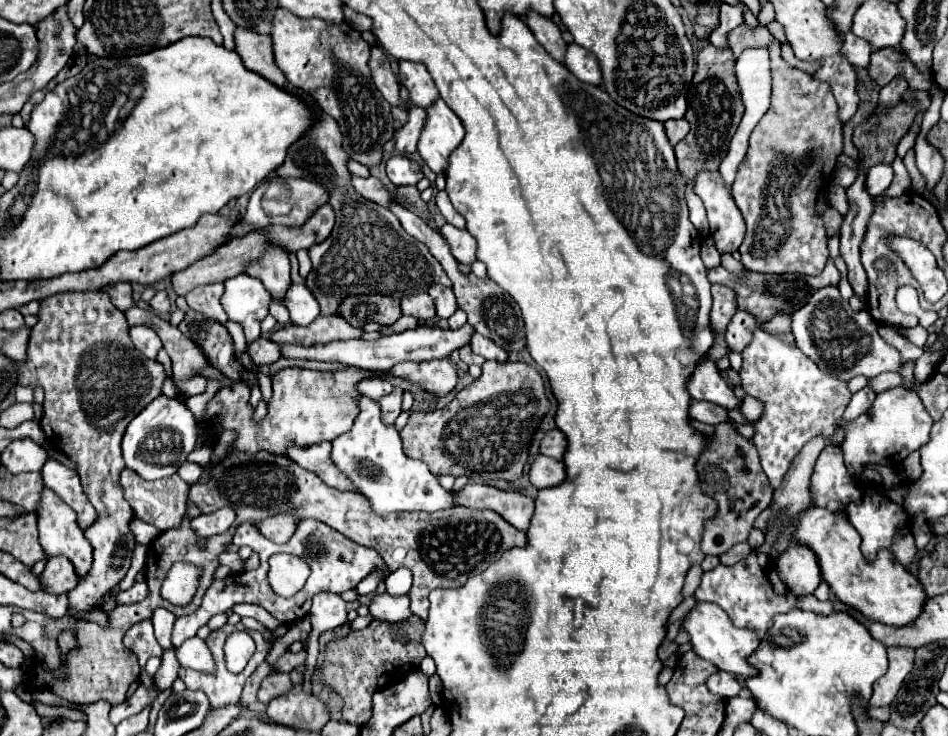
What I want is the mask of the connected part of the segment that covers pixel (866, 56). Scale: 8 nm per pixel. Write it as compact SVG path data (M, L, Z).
M850 32L844 36L844 46L842 46L842 52L850 58L850 62L858 68L868 68L870 64L870 54L872 54L872 48L866 46L866 42L854 38Z

